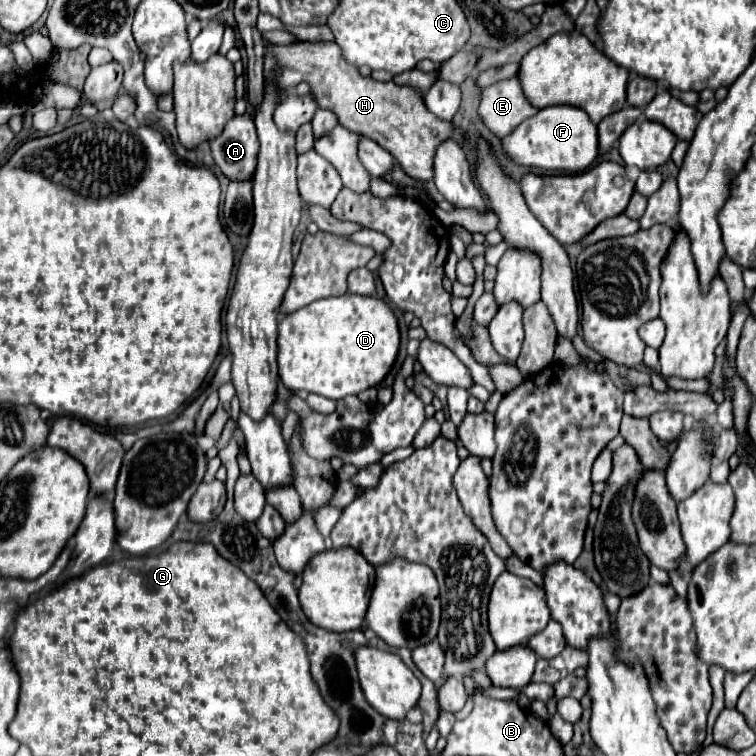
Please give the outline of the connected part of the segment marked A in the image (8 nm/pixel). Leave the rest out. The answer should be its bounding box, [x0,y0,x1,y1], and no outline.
[210,114,258,180]

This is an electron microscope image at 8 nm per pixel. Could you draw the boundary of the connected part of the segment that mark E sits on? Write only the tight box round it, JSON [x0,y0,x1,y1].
[478,78,538,138]

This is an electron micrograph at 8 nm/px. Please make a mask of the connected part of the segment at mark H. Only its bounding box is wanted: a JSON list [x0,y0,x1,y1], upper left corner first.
[264,42,464,182]

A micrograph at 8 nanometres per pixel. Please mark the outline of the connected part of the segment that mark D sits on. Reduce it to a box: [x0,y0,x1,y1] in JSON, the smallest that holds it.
[278,294,400,400]

